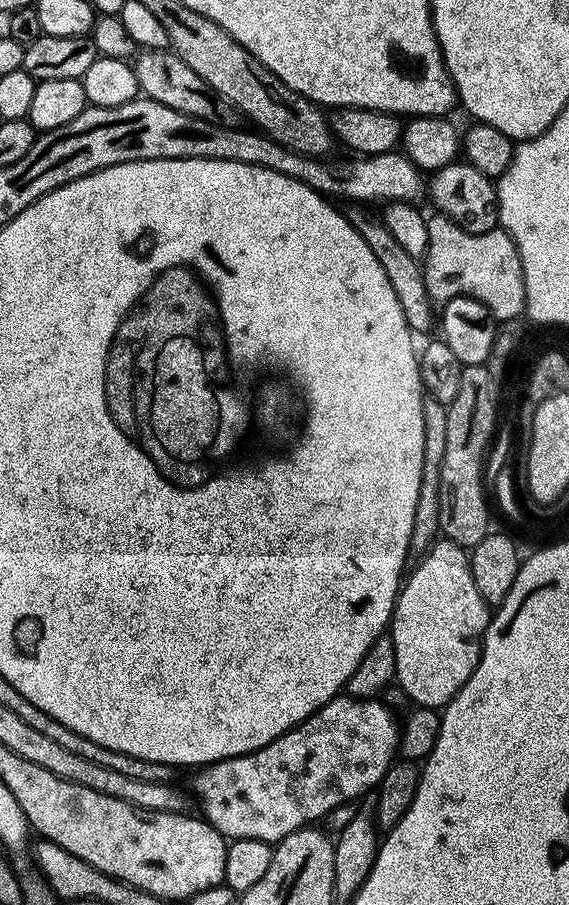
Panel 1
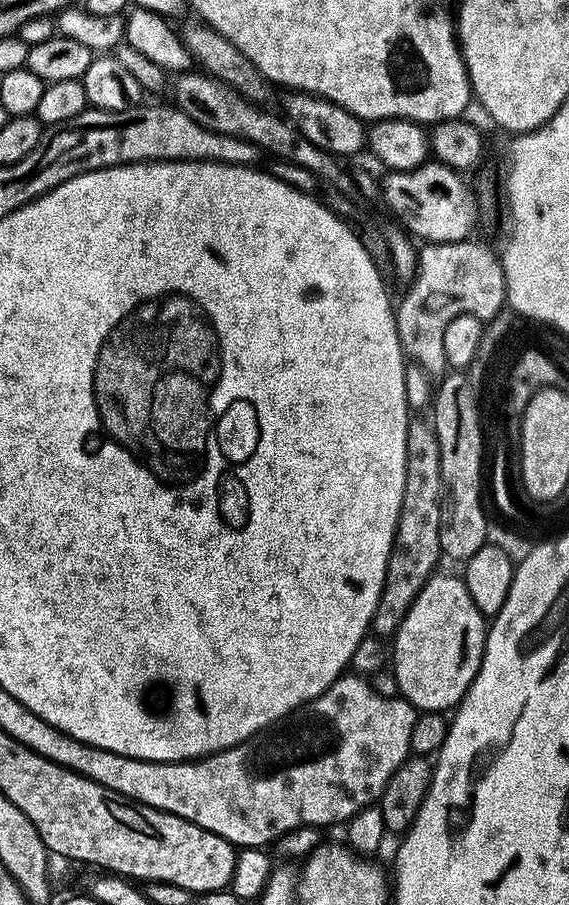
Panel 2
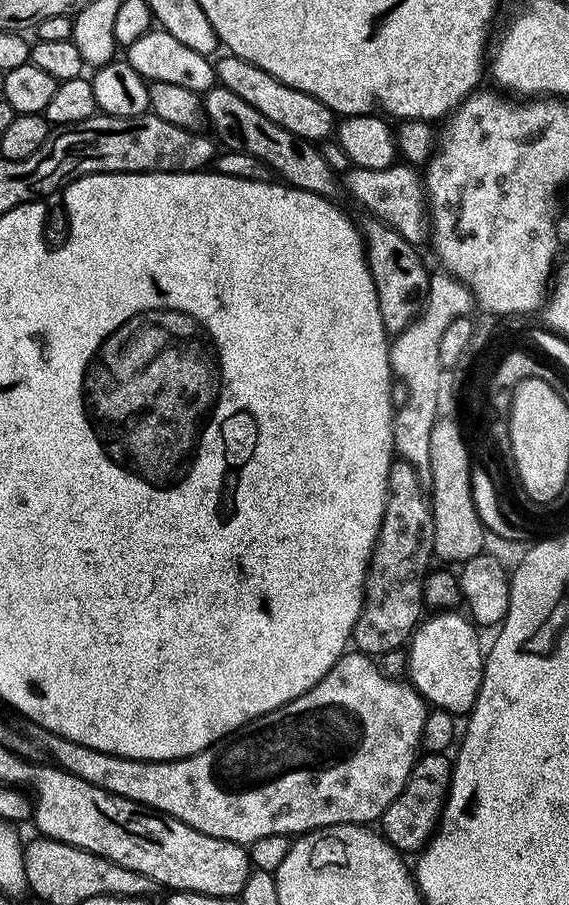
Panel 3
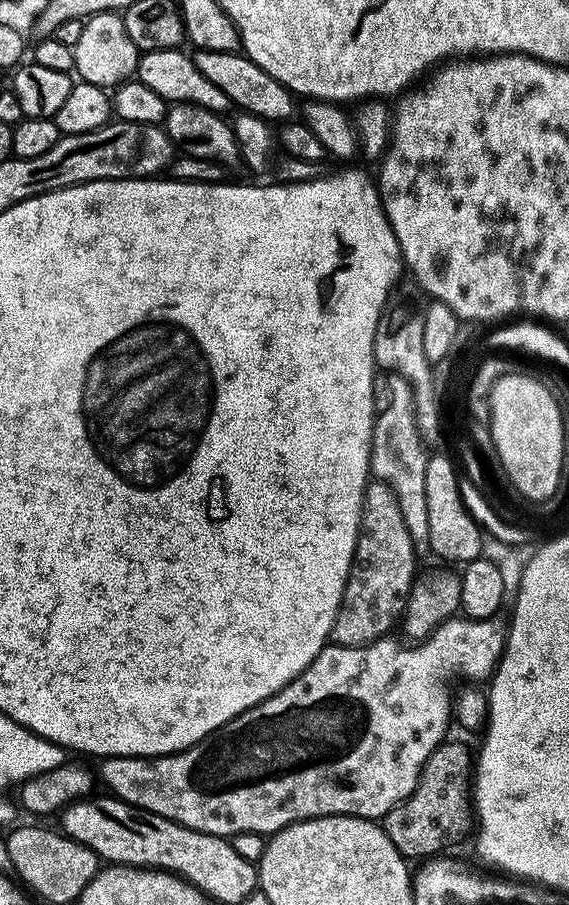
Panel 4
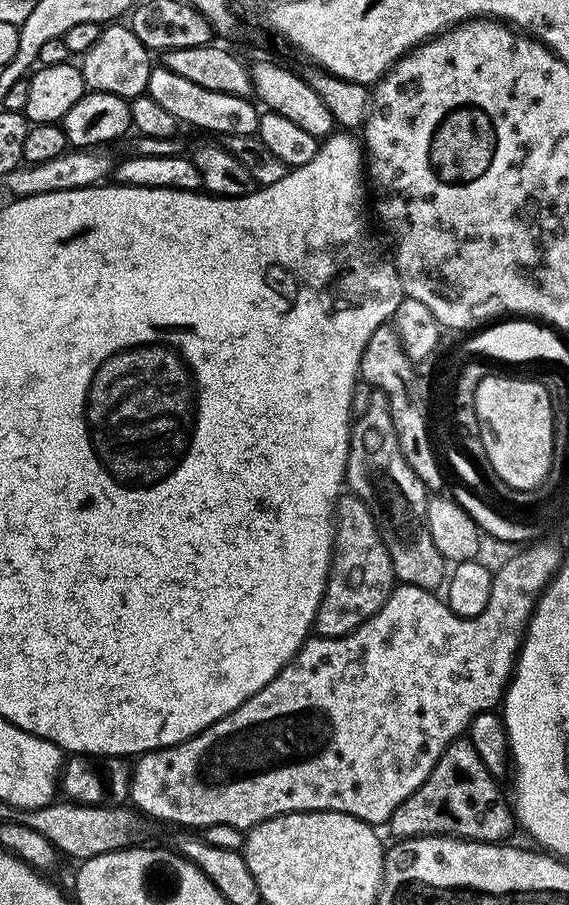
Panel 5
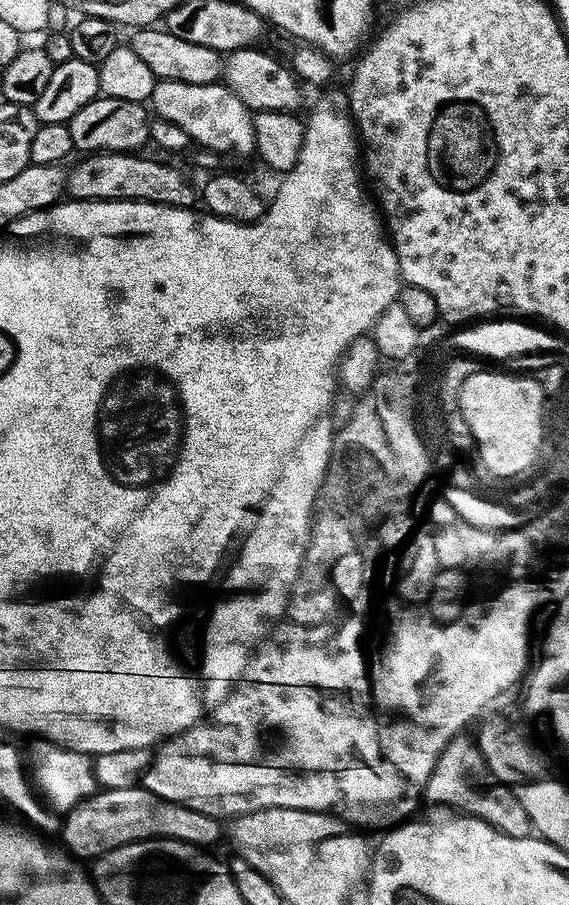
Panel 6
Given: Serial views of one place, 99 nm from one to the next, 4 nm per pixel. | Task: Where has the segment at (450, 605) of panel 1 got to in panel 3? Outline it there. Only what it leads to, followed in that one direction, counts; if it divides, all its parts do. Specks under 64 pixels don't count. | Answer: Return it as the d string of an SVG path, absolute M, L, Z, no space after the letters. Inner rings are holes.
M440 610L432 617L425 619L413 631L410 639L407 641L406 649L408 653L408 671L407 679L413 688L424 697L425 701L433 709L453 714L467 714L472 711L474 702L480 693L482 678L484 677L485 653L480 652L480 640L476 637L478 628L467 615L459 616L456 610Z

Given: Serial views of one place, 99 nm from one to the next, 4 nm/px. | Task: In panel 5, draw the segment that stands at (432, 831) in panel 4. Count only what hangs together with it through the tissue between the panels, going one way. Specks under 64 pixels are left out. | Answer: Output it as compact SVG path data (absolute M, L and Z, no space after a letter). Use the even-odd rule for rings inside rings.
M471 739L455 740L438 758L426 782L392 815L393 837L408 840L411 836L459 836L465 840L483 840L485 844L507 841L508 835L517 831L518 821L509 797L508 800L504 797L496 779Z

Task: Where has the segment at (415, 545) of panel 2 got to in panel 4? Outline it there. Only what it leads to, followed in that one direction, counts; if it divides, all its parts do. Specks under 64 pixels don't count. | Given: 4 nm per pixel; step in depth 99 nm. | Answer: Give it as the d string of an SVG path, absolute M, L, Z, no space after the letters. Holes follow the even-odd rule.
M369 481L363 512L355 558L329 636L331 643L344 648L359 648L391 633L388 631L403 617L418 568L415 540L402 518L397 496L387 481Z

